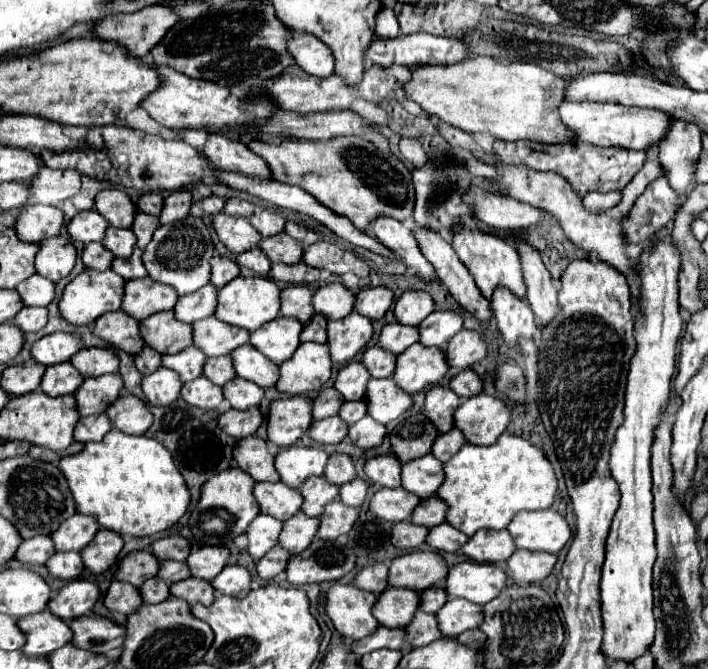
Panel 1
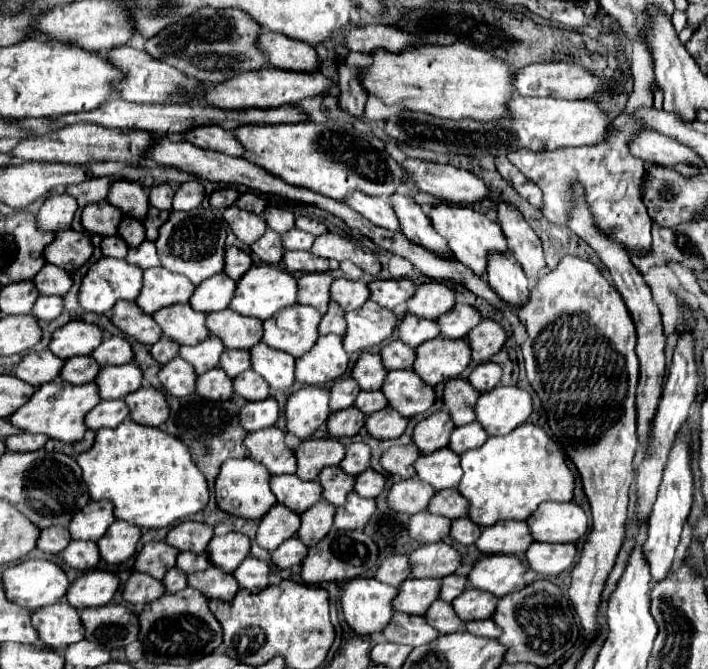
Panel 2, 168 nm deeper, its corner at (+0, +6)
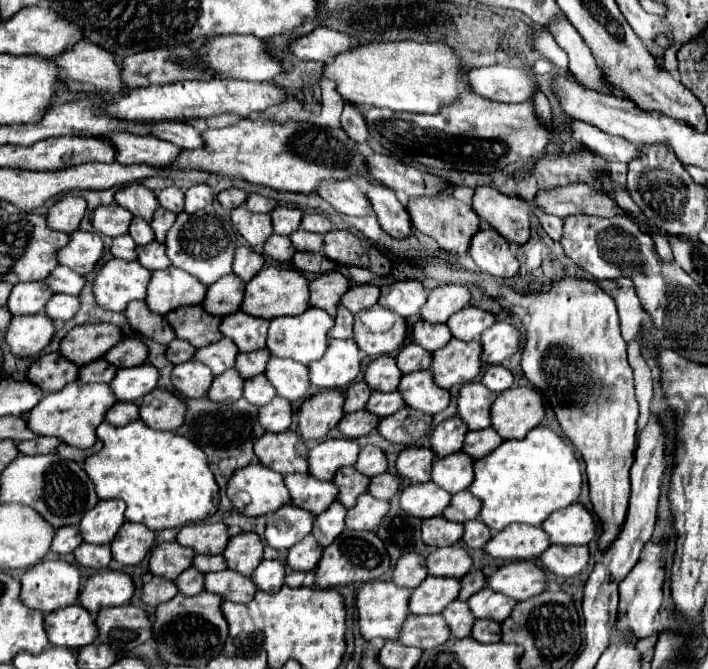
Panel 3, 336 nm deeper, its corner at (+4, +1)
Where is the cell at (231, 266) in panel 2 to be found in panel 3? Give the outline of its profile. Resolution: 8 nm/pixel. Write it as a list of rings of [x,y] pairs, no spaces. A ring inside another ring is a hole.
[[[238,247],[234,255],[234,273],[242,277],[242,281],[250,281],[262,267],[266,265],[266,257],[248,247]]]

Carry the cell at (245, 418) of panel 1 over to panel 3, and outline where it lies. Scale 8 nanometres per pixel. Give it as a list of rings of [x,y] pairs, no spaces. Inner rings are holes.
[[[276,397],[274,401],[270,401],[268,405],[264,405],[260,409],[258,421],[262,423],[262,427],[266,431],[272,431],[272,433],[286,431],[292,425],[292,405],[290,405],[290,401]]]

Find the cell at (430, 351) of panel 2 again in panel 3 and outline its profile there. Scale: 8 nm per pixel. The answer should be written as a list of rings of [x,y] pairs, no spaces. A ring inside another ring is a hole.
[[[452,339],[446,347],[434,351],[434,381],[444,389],[470,383],[482,371],[482,343]]]

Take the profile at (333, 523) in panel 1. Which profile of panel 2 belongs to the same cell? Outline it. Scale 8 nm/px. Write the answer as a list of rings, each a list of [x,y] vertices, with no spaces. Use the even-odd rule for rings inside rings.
[[[350,492],[346,498],[346,504],[342,508],[336,508],[334,514],[334,528],[338,530],[362,530],[366,522],[370,520],[372,512],[376,510],[376,502],[370,498],[360,498],[358,494]]]

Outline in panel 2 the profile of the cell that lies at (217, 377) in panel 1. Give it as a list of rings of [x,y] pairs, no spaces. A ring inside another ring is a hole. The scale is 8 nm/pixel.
[[[224,350],[220,364],[218,364],[230,378],[238,376],[240,372],[250,368],[250,354],[248,350]]]

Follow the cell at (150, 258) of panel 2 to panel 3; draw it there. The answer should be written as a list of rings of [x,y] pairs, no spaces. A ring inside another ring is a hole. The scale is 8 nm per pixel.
[[[158,241],[138,247],[138,261],[150,271],[170,267],[170,259],[166,257],[166,245],[158,243]]]

